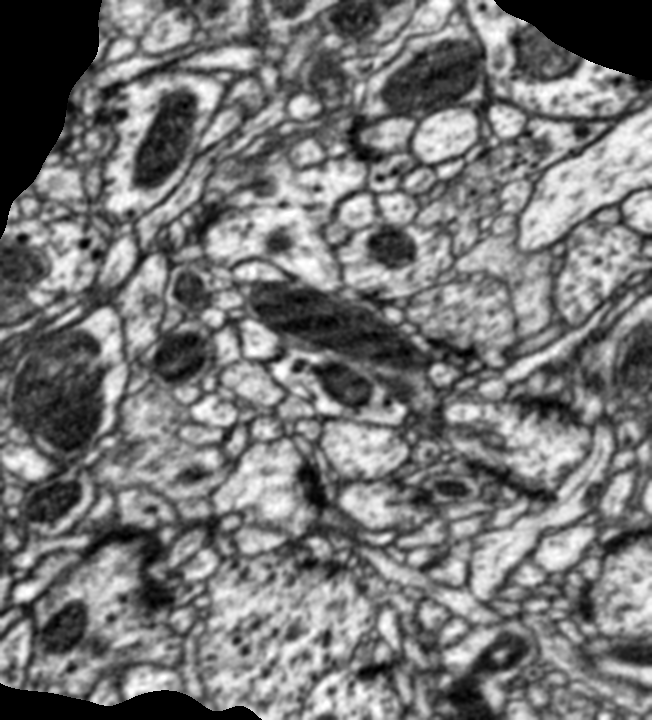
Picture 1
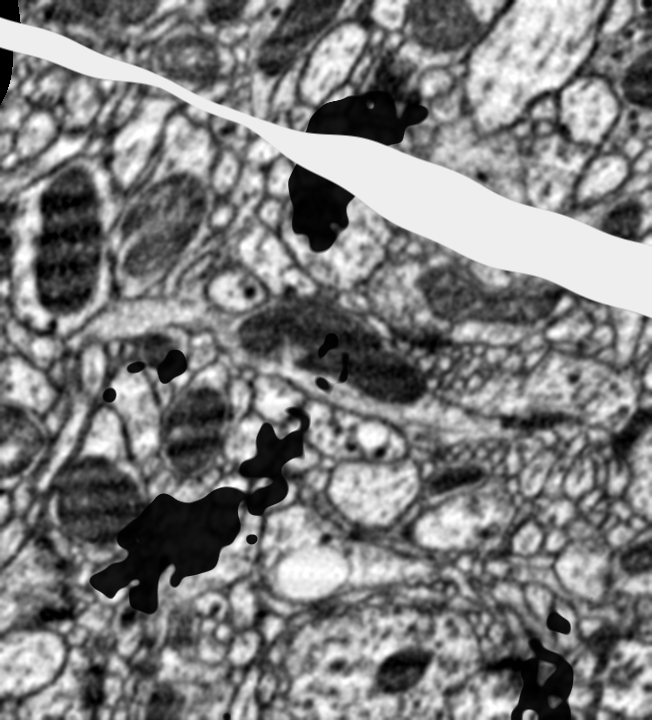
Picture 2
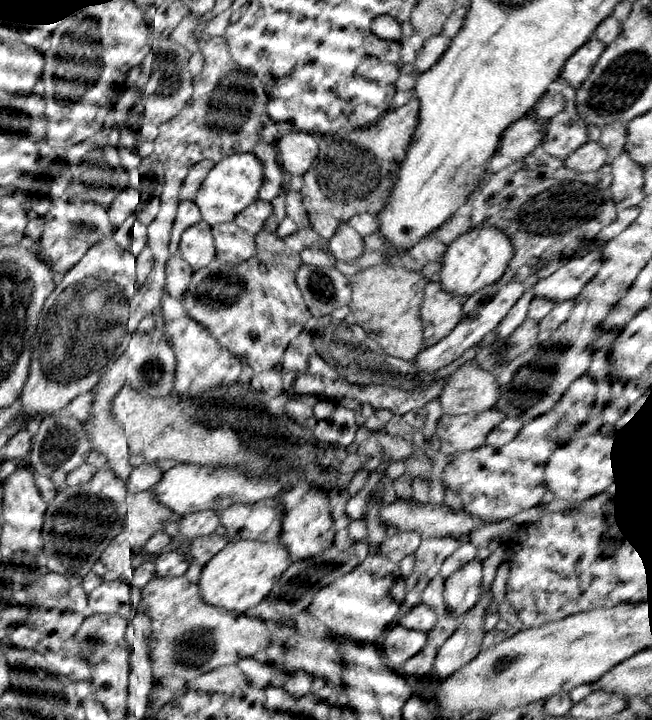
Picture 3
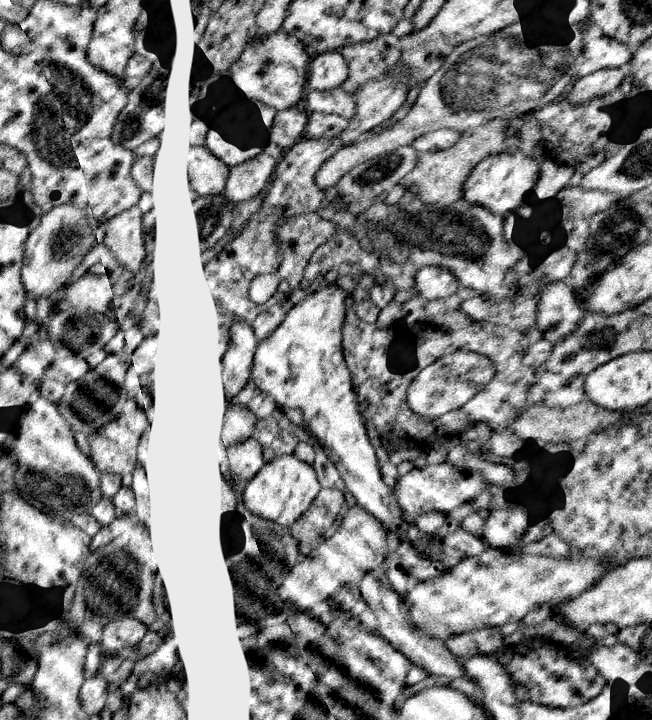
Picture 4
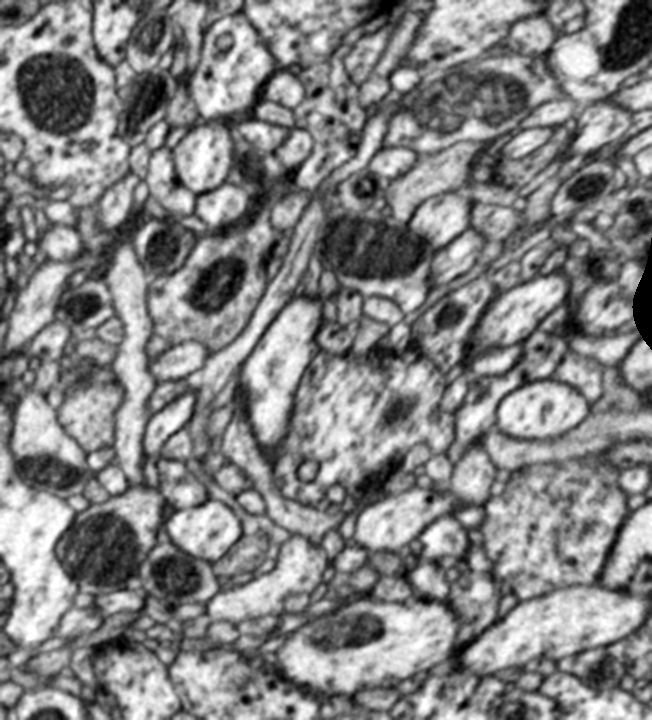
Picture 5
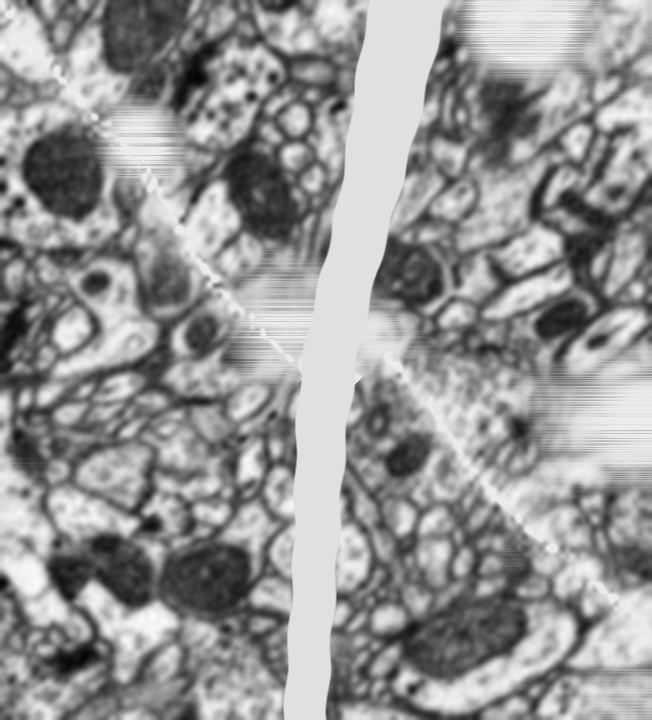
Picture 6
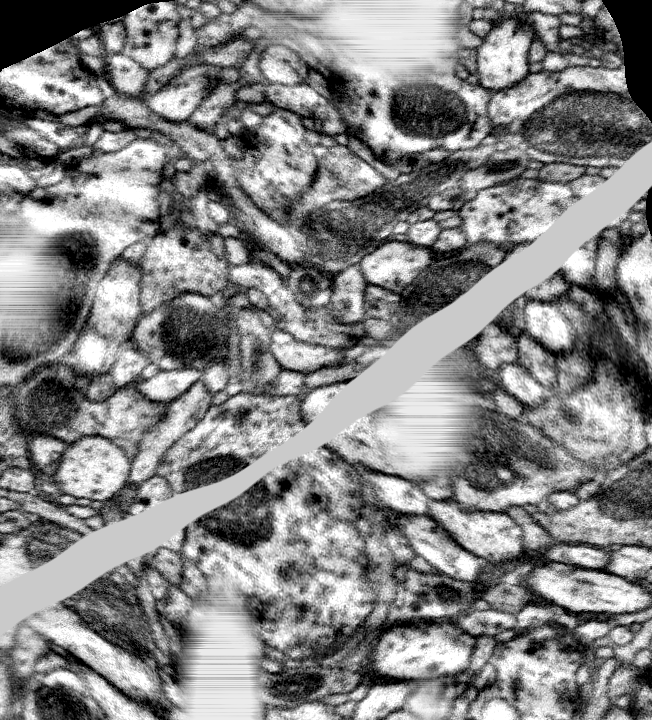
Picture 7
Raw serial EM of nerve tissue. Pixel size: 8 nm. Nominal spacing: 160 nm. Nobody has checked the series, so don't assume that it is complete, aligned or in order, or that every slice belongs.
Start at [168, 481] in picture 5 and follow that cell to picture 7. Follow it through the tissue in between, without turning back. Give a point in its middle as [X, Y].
[183, 414]

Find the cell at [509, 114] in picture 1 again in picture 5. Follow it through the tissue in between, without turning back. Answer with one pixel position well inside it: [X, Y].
[285, 89]

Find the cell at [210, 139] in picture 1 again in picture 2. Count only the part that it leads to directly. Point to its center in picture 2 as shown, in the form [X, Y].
[134, 143]

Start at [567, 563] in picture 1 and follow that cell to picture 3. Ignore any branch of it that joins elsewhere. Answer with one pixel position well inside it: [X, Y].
[462, 591]

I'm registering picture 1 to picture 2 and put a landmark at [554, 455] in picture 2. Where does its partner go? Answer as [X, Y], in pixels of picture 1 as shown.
[526, 523]

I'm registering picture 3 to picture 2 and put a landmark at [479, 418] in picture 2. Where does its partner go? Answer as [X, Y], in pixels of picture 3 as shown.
[371, 490]

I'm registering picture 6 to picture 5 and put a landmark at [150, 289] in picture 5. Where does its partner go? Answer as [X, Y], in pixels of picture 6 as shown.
[192, 359]

